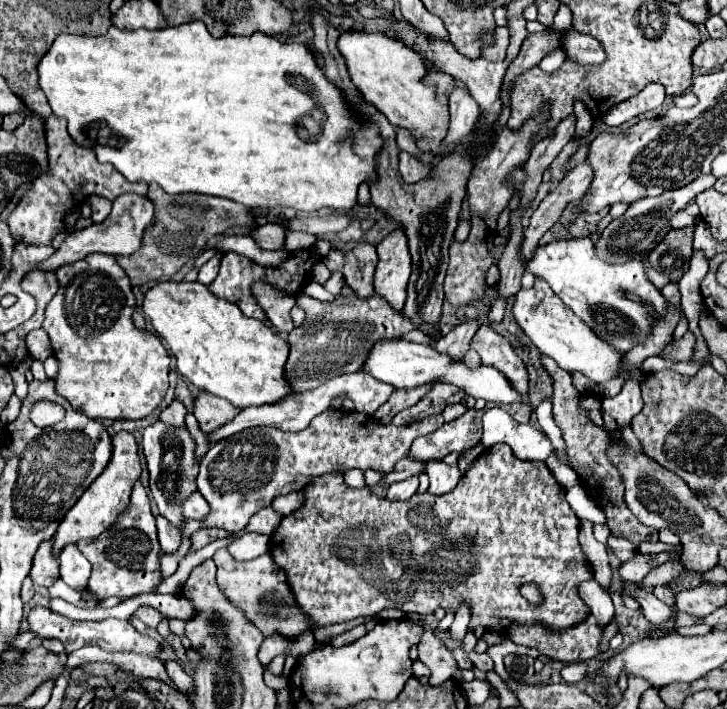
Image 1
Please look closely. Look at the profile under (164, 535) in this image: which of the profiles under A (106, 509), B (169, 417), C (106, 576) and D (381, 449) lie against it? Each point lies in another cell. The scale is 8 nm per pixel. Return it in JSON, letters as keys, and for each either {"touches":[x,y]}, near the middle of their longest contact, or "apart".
{"A":"apart","B":"apart","C":{"touches":[157,534]},"D":{"touches":[178,546]}}

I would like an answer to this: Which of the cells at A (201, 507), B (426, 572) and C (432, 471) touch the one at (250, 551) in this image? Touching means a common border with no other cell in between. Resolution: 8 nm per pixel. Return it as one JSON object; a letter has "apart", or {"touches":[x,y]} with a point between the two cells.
{"A":"apart","B":{"touches":[269,543]},"C":"apart"}

